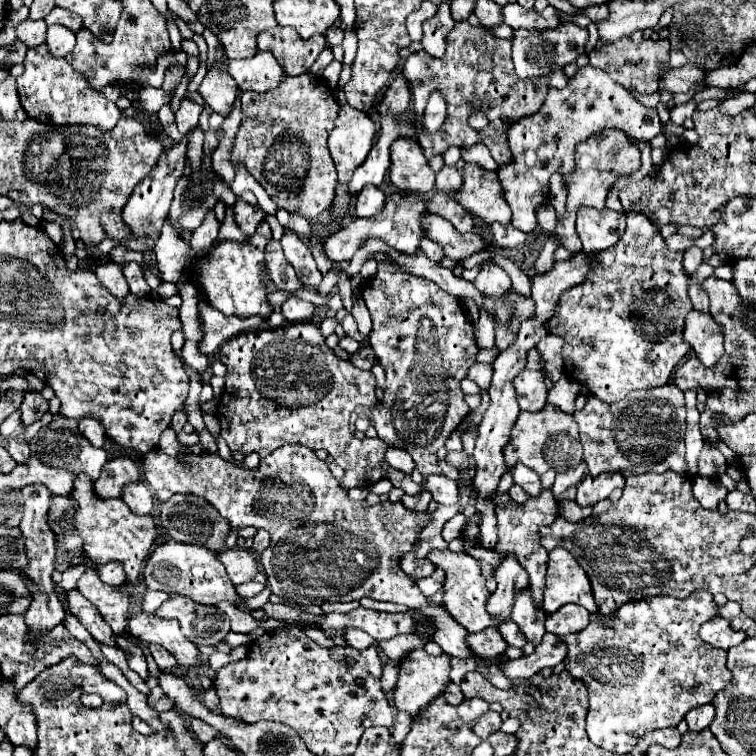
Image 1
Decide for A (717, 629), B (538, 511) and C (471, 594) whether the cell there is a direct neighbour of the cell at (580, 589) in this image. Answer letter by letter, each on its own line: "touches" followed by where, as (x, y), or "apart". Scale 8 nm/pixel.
A: apart
B: touches (544, 580)
C: apart

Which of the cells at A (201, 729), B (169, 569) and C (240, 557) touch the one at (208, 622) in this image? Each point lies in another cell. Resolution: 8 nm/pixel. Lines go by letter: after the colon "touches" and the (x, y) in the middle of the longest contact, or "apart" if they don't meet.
A: apart
B: touches (196, 601)
C: apart

